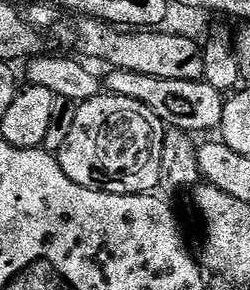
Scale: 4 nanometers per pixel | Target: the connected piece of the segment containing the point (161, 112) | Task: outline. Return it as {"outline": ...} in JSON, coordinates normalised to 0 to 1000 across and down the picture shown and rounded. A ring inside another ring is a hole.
{"outline":[[[444,238],[420,266],[420,307],[432,324],[496,334],[500,341],[548,341],[548,355],[580,355],[628,410],[652,417],[656,434],[720,459],[792,466],[828,459],[840,445],[872,448],[892,424],[900,397],[900,321],[896,310],[852,300],[832,279],[760,279],[756,272],[628,272],[612,259],[564,259],[548,245],[500,245],[496,238]]]}

